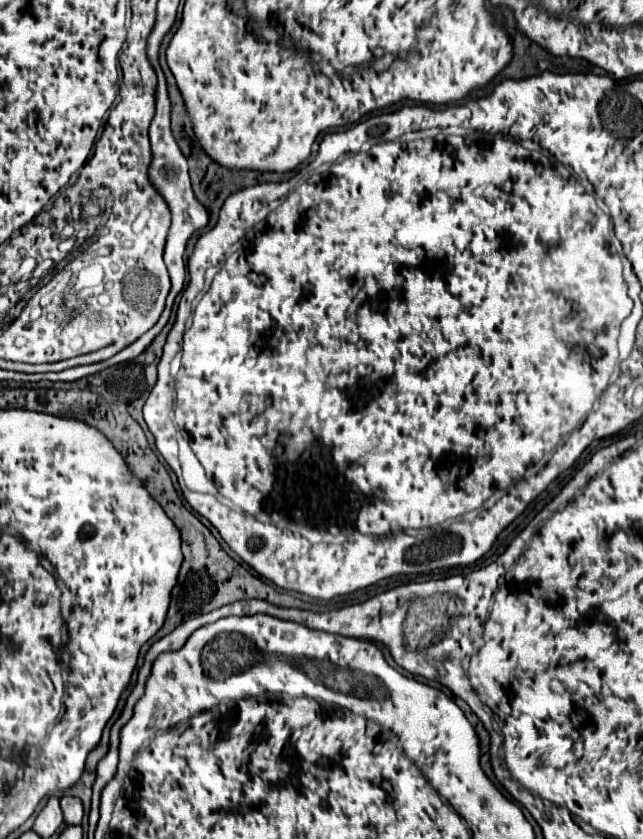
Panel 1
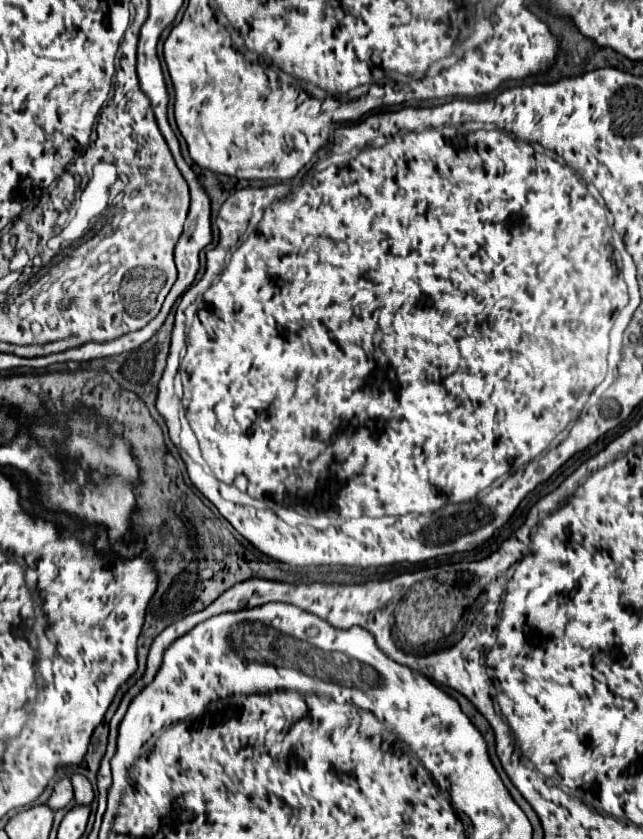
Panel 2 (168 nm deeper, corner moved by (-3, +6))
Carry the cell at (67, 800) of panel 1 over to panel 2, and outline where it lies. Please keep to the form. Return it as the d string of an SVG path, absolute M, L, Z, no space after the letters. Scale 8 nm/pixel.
M72 774L72 784L74 784L74 800L78 804L90 804L94 798L92 784L84 774Z

